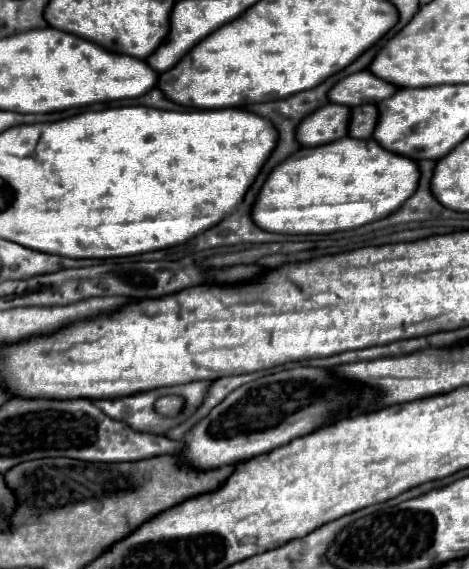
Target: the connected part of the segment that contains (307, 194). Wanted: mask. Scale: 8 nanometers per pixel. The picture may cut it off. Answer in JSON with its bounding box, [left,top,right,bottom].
[250,136,420,234]

